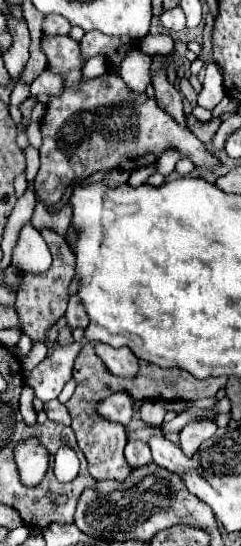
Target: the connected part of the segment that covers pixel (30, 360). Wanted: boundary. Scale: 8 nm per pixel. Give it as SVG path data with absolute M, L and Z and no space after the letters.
M33 342L28 355L20 358L23 374L28 375L47 356L47 353L48 349L45 343Z

